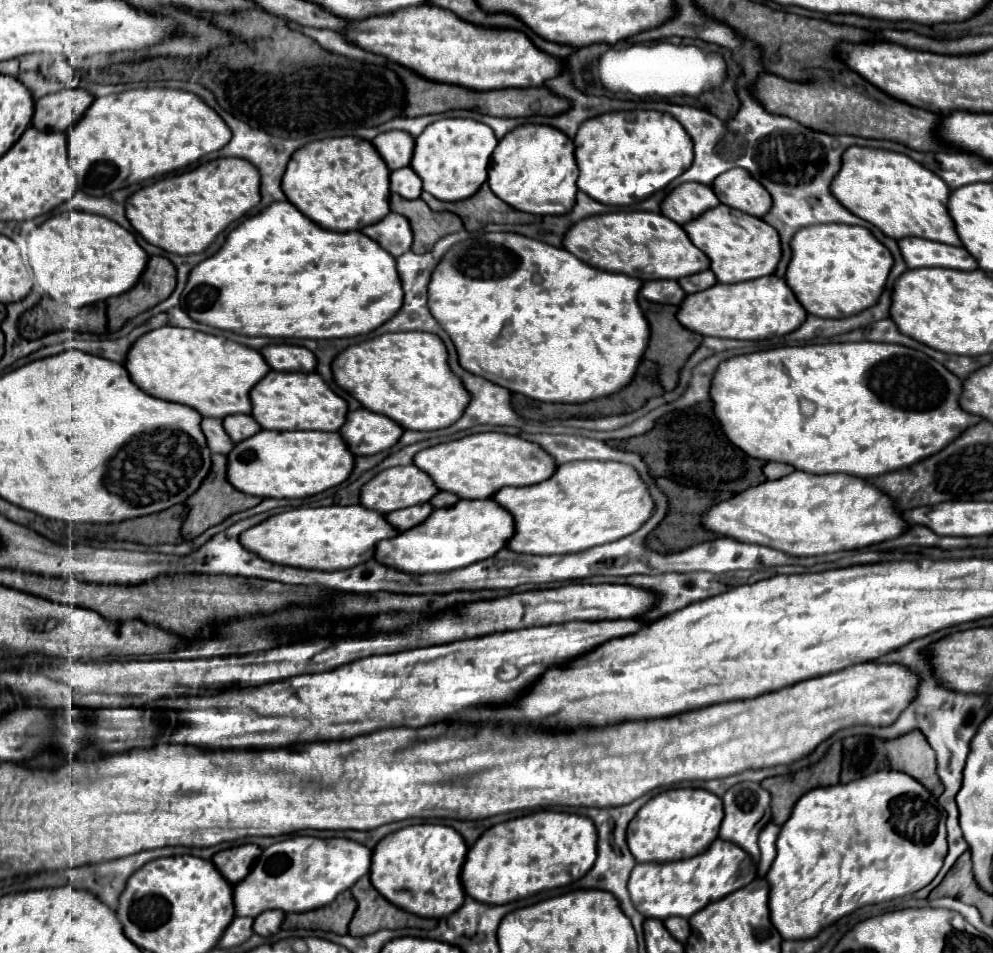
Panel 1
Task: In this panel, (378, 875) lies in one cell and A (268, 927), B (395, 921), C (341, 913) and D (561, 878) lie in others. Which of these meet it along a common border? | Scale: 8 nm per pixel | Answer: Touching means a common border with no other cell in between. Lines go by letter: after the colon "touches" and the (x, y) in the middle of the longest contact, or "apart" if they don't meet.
A: apart
B: touches (384, 896)
C: apart
D: touches (460, 873)

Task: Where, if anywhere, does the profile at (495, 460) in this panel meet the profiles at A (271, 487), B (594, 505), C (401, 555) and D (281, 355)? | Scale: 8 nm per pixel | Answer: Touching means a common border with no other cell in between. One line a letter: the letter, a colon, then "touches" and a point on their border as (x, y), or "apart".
A: apart
B: touches (526, 485)
C: touches (476, 498)
D: apart

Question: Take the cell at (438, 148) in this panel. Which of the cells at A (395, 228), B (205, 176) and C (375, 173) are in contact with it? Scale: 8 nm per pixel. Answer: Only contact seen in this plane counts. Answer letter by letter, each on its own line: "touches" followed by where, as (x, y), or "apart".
A: apart
B: apart
C: apart

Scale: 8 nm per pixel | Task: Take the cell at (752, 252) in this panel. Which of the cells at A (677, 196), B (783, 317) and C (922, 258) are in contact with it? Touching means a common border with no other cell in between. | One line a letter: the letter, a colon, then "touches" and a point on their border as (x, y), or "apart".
A: touches (701, 213)
B: touches (746, 280)
C: apart

